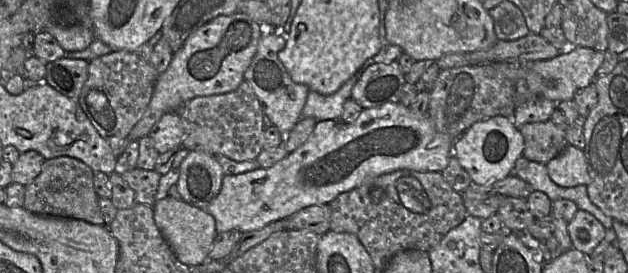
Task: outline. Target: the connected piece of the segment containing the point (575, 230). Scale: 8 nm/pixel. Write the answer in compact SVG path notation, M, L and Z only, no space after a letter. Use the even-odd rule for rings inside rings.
M579 209L568 223L568 233L573 248L588 257L604 239L606 228L592 214Z

